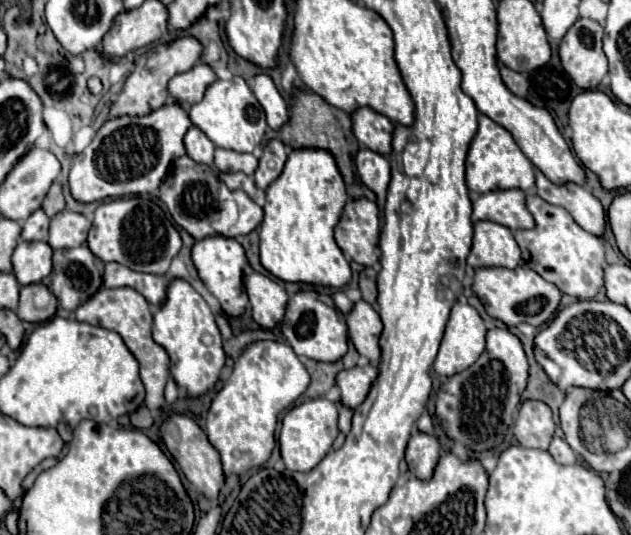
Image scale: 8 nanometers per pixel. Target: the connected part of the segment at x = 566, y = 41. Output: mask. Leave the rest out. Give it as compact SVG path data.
M579 18L559 44L559 56L571 80L583 88L595 88L607 74L603 52L603 28L589 18Z

